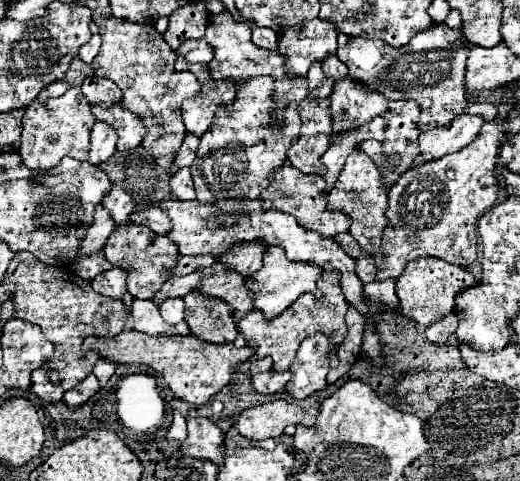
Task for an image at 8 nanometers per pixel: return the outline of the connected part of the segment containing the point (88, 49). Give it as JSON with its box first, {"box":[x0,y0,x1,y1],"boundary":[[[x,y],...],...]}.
{"box":[79,22,101,64],"boundary":[[[91,22],[91,40],[79,48],[79,58],[81,58],[85,64],[91,64],[93,58],[97,56],[97,52],[99,52],[99,46],[101,46],[101,36],[99,36],[97,24]]]}

